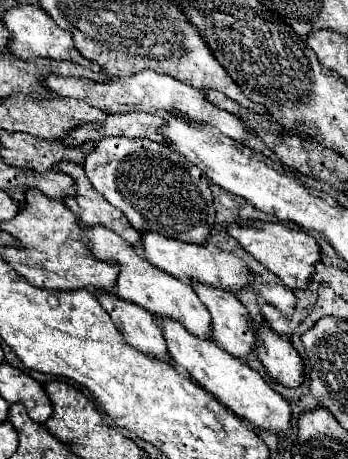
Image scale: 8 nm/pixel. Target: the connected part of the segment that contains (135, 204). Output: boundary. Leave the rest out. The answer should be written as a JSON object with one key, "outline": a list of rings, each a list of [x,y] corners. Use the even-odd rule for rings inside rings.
{"outline":[[[103,138],[97,142],[97,148],[87,156],[83,168],[85,168],[87,178],[95,186],[95,190],[103,194],[109,204],[121,210],[135,230],[157,232],[167,238],[199,244],[199,246],[209,238],[211,228],[215,224],[215,206],[213,206],[211,190],[209,190],[209,180],[197,166],[187,162],[187,158],[183,158],[171,146],[155,144],[147,138],[139,138],[139,140]]]}

